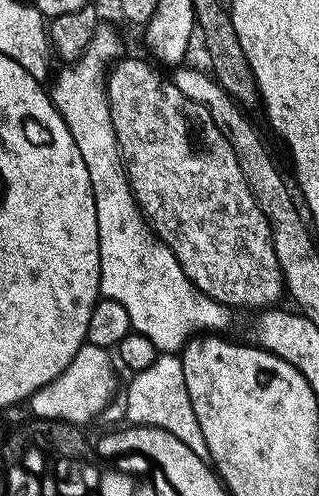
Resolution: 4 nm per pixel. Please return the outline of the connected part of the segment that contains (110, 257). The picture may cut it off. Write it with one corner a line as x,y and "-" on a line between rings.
105,22
98,23
91,46
85,48
81,59
72,66
65,66
58,74
57,85
51,88
51,99
67,130
71,130
71,138
75,138
79,154
83,154
83,162
87,162
87,174
91,174
95,210
99,214
102,297
124,306
131,317
133,331
143,334
143,338
151,338
158,353
180,354
196,334
226,333
234,313
200,292
188,280
175,254
158,240
137,204
106,96
110,70
124,54
118,32

